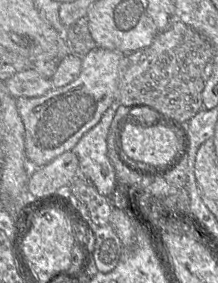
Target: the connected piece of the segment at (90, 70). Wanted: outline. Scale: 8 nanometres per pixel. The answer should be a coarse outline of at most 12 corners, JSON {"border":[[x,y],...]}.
{"border":[[120,52],[74,81],[16,98],[31,168],[71,151],[116,105]]}

